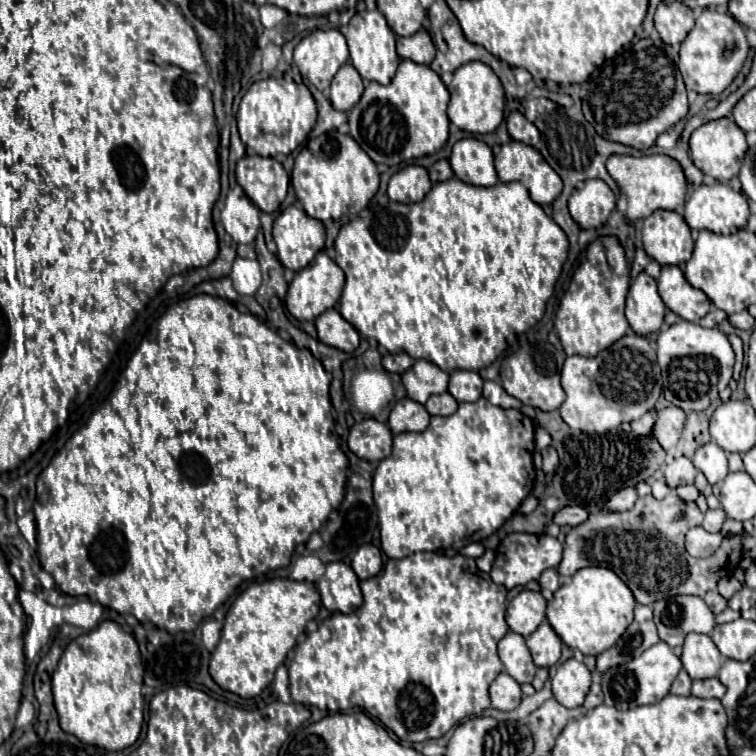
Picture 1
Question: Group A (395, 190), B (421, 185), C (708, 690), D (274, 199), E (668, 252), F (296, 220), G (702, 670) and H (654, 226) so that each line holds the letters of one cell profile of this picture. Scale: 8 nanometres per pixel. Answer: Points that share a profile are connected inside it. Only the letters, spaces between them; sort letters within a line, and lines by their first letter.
A B
C
D
E H
F
G

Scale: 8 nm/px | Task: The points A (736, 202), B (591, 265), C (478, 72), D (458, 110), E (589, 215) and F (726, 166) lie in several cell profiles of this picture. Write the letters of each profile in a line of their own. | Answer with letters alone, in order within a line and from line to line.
A
B
C D
E
F

